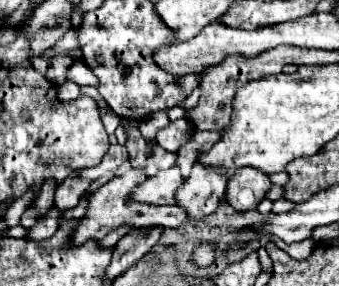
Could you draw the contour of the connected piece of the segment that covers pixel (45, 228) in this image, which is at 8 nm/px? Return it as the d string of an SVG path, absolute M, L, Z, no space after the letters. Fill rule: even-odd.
M52 207L52 213L46 219L42 219L42 221L38 219L38 223L32 227L32 231L36 235L36 239L32 239L32 241L42 241L42 239L52 237L56 233L56 229L58 229L60 215L62 215L62 211L56 209L56 207Z

